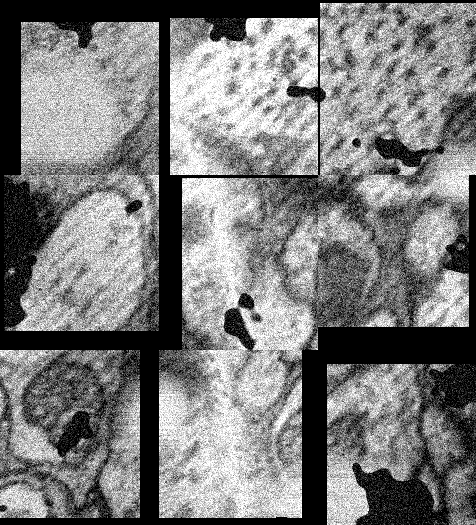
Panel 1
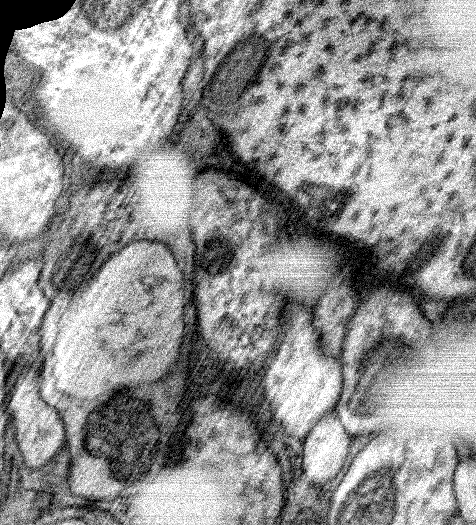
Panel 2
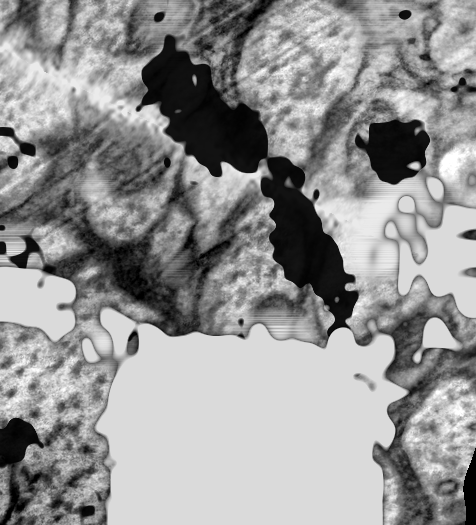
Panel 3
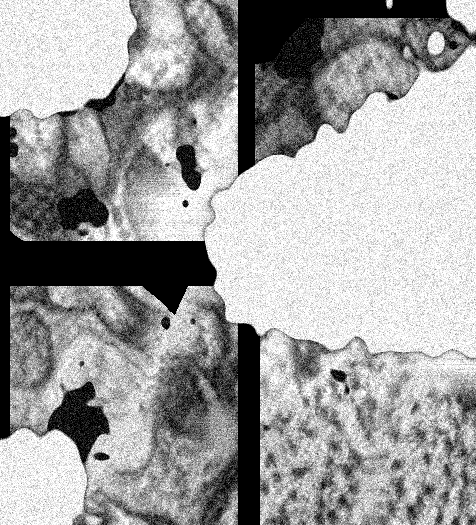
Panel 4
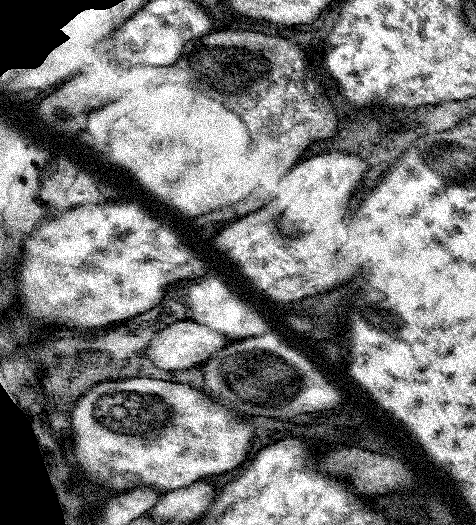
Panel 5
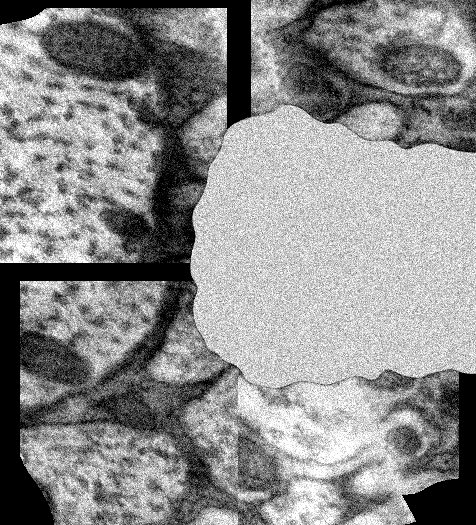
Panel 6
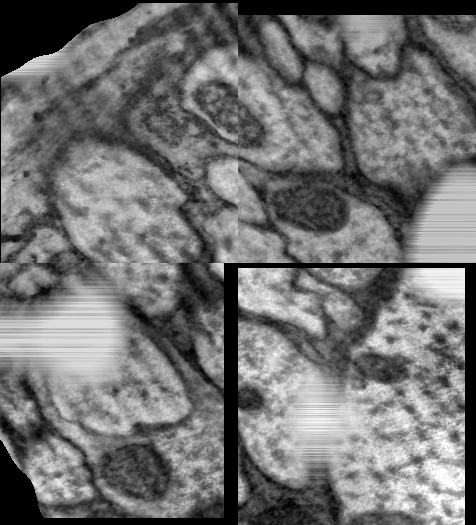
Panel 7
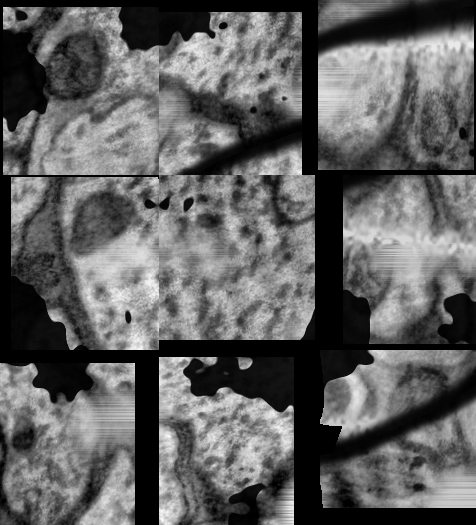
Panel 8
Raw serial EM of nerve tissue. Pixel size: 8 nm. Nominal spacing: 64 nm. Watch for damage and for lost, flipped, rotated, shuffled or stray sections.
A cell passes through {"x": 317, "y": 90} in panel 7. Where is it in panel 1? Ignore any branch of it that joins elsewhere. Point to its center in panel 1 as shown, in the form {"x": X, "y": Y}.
{"x": 446, "y": 445}

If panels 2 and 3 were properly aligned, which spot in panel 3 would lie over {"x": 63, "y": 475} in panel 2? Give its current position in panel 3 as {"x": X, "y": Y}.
{"x": 447, "y": 119}

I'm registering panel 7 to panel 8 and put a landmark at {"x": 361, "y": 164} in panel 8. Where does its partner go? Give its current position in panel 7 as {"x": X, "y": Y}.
{"x": 82, "y": 143}

